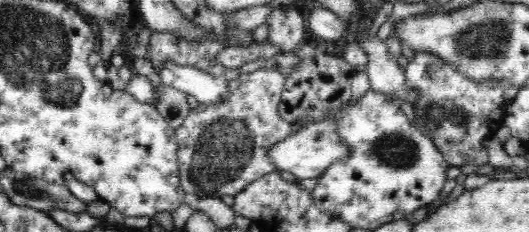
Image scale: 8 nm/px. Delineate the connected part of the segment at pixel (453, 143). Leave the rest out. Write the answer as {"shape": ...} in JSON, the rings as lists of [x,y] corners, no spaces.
{"shape":[[[429,52],[414,53],[414,57],[405,67],[405,87],[411,92],[417,92],[413,97],[413,109],[416,120],[415,126],[421,126],[431,136],[437,150],[443,154],[450,166],[461,167],[465,162],[475,162],[477,165],[488,163],[487,152],[483,147],[483,141],[489,139],[502,126],[504,115],[506,85],[495,84],[493,80],[485,81],[479,85],[477,81],[470,81],[463,73],[460,73],[455,65],[448,63],[437,55]]]}

